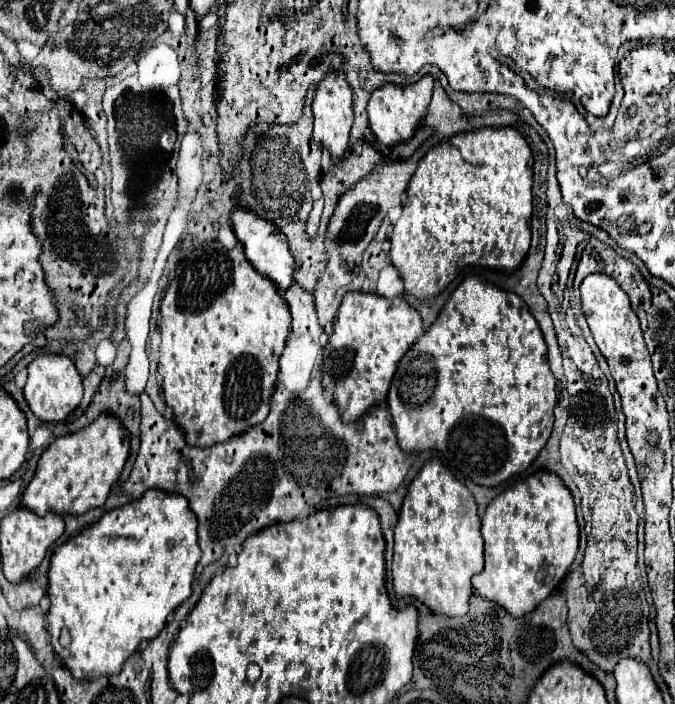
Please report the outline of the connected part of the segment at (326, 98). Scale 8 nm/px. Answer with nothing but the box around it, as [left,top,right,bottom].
[312,72,354,158]

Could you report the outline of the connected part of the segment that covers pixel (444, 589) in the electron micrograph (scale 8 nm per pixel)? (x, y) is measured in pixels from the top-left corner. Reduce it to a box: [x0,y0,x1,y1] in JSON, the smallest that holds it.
[392,458,484,616]

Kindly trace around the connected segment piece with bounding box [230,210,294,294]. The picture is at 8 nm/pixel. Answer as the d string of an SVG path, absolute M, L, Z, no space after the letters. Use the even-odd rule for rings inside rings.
M232 210L230 220L232 220L234 234L236 234L238 242L242 242L246 258L250 260L250 264L260 274L264 274L270 280L274 280L274 284L278 286L278 290L284 294L284 290L292 284L292 270L294 270L294 258L290 254L286 236L272 222L256 216L254 212L248 212L248 210Z

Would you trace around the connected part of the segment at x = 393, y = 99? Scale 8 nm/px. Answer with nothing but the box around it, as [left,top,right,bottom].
[368,74,434,146]

